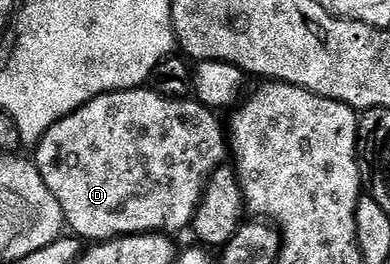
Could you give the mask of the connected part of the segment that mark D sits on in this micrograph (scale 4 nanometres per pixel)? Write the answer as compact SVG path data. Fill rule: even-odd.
M150 87L130 88L120 92L106 92L73 110L65 118L61 118L34 145L33 163L41 174L45 186L49 186L49 194L57 198L57 202L63 211L63 223L80 241L102 242L104 240L116 240L118 236L136 236L142 232L161 232L164 234L176 234L184 228L190 229L191 220L195 216L195 210L199 205L199 199L203 196L203 187L207 184L208 177L213 170L224 167L229 156L229 136L225 131L225 124L218 120L216 113L194 98L174 100L165 98L161 94L151 91Z

